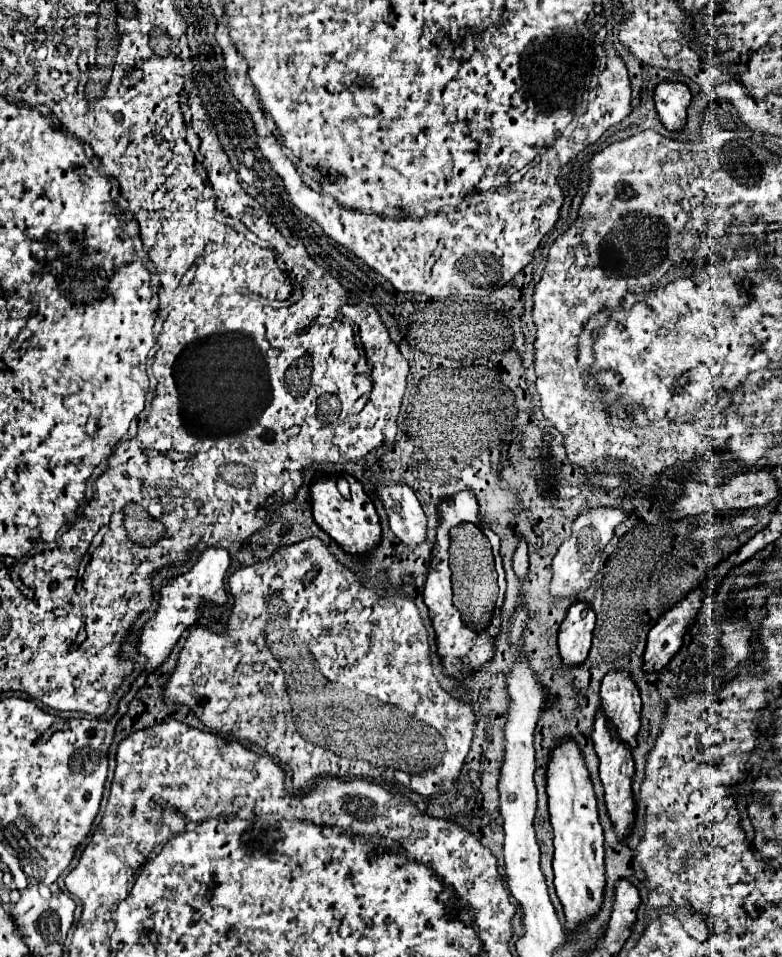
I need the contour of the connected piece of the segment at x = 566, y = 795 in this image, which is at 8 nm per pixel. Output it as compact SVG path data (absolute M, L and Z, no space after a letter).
M572 737L560 739L548 757L546 793L554 831L554 885L564 905L566 929L574 931L602 905L604 891L604 835L598 821L596 795L580 747Z

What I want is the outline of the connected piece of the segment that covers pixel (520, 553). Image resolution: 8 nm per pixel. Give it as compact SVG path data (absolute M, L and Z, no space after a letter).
M522 537L516 551L514 551L514 557L512 557L512 569L516 573L516 577L520 581L526 579L528 575L528 545L526 545L526 539Z

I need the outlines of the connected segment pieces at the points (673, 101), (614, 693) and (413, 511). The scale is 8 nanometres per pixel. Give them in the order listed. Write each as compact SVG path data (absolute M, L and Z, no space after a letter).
M662 81L654 89L654 105L660 121L668 131L682 129L686 123L686 107L690 105L690 89L678 81Z
M608 671L600 683L602 707L616 735L636 747L636 733L640 729L640 693L634 677L628 671Z
M376 483L372 493L386 509L390 529L398 539L408 545L418 545L426 537L426 515L414 495L414 491L402 483Z

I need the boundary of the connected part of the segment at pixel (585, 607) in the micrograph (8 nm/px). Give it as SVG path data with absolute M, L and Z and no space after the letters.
M574 599L558 633L558 647L564 663L580 665L588 657L594 621L596 617L590 603L584 599Z

